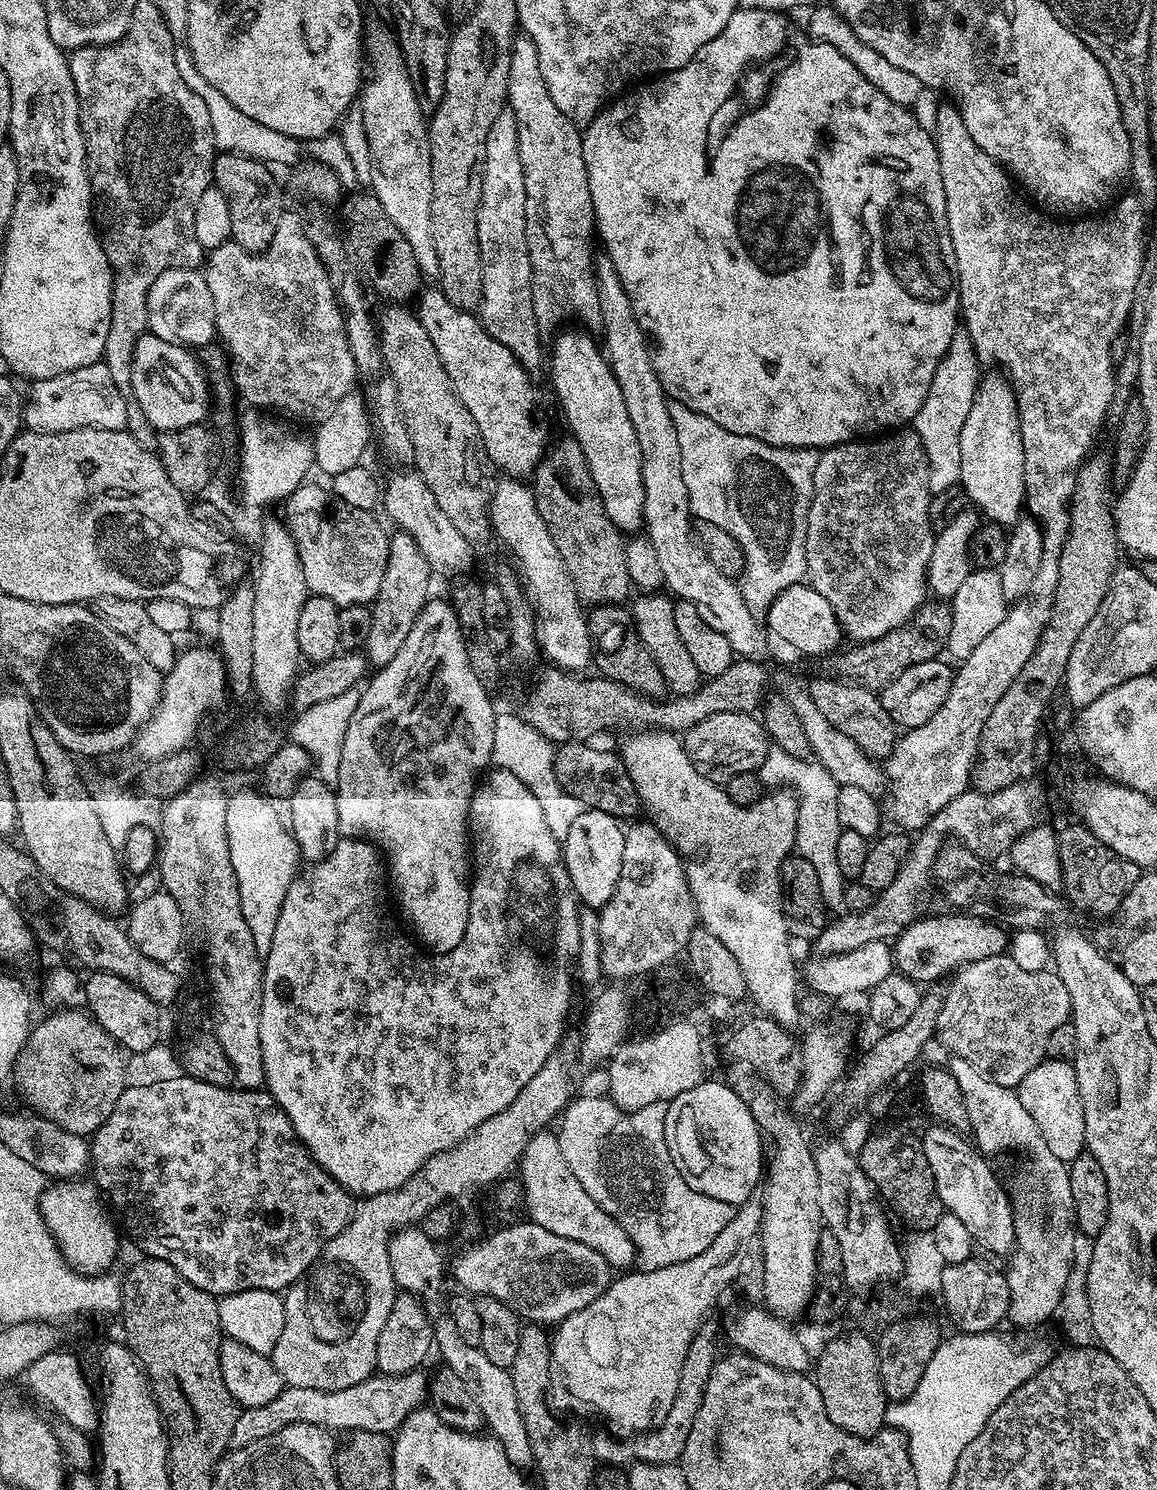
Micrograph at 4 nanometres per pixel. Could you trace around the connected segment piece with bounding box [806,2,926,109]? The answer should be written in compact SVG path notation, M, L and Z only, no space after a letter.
M824 2L809 14L806 31L812 39L834 46L834 50L838 50L842 58L848 59L873 86L878 86L878 90L882 90L882 94L886 94L890 102L898 102L898 106L911 109L918 102L918 94L926 91L924 84L918 82L914 74L892 65L888 59L882 58L882 54L878 54L878 50L874 50L874 46L866 46L866 42L862 42L862 38L854 34L850 22L846 22L846 18L842 18L842 14L838 14L838 10L831 3Z

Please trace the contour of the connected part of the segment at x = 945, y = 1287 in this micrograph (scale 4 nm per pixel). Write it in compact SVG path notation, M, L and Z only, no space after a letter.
M973 1258L966 1262L954 1262L945 1264L942 1270L942 1284L939 1291L941 1297L944 1296L944 1304L956 1315L956 1324L961 1333L969 1332L990 1332L1001 1327L1000 1323L1008 1320L1008 1307L1010 1306L1010 1286L1008 1277L1003 1271L991 1268L988 1264L983 1264L979 1258Z

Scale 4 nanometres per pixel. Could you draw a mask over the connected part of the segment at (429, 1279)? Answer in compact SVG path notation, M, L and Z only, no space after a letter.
M409 1226L392 1233L388 1239L390 1250L390 1270L394 1270L394 1282L401 1293L419 1296L428 1309L428 1315L435 1318L432 1325L432 1338L435 1351L445 1360L447 1371L458 1374L462 1378L462 1386L474 1394L474 1402L484 1415L487 1431L496 1437L497 1442L506 1450L506 1458L515 1468L528 1470L533 1467L530 1438L526 1434L526 1422L522 1422L522 1410L518 1402L518 1394L514 1391L514 1382L509 1369L494 1366L490 1358L479 1346L466 1342L463 1335L452 1321L451 1316L441 1314L440 1282L446 1278L446 1260L440 1257L437 1241L424 1233L423 1227Z

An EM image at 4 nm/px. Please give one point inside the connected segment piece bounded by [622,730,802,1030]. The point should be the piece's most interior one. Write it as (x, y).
(732, 855)

